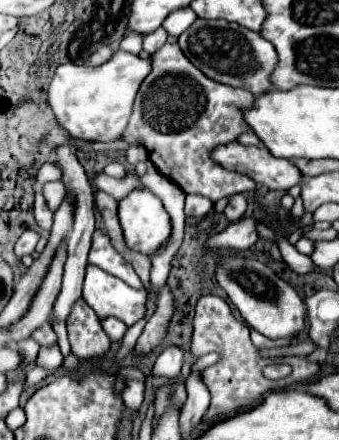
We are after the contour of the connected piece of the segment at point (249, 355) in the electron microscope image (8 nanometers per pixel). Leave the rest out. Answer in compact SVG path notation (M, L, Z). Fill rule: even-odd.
M205 295L197 303L197 311L195 311L195 319L193 319L191 351L197 357L205 355L205 353L211 353L211 351L221 355L221 359L215 365L201 371L201 379L203 379L203 383L207 385L207 389L211 393L211 407L209 407L209 411L205 415L207 423L215 423L221 417L229 417L229 415L235 415L239 411L251 409L269 391L277 391L277 389L285 389L285 387L289 387L293 383L309 381L319 371L317 363L307 363L303 357L273 357L273 359L259 357L257 347L249 339L249 327L243 321L237 321L233 317L229 305L217 295ZM271 363L289 365L291 375L287 375L287 377L283 377L279 381L267 379L263 375L263 367L271 365Z

